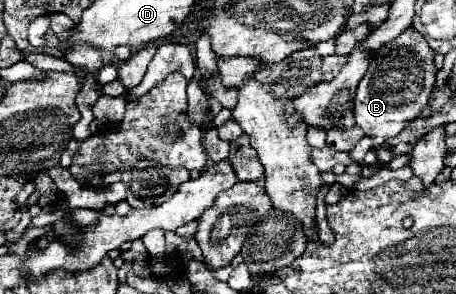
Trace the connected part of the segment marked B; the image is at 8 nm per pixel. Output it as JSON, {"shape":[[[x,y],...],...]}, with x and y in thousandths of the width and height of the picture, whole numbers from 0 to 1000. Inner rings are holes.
{"shape":[[[908,95],[886,102],[873,129],[829,163],[798,265],[785,286],[776,333],[776,408],[816,469],[816,510],[825,517],[851,469],[877,456],[904,408],[912,408],[952,306],[956,224],[952,170],[930,143]]]}

